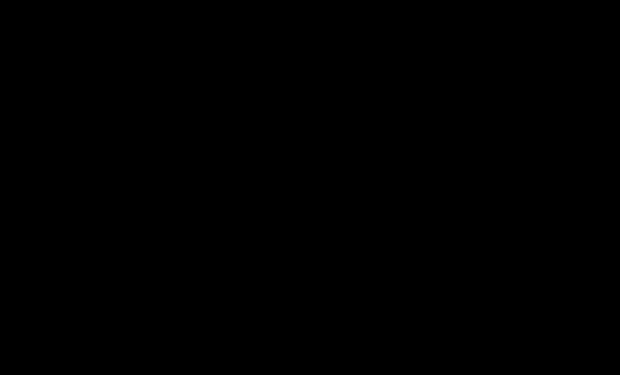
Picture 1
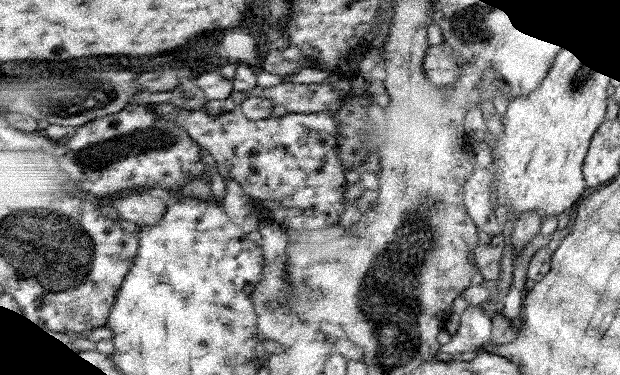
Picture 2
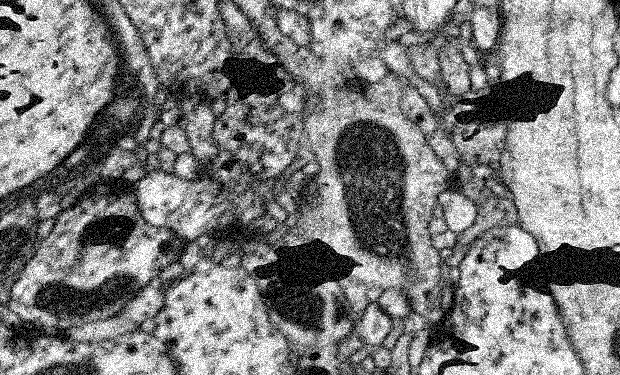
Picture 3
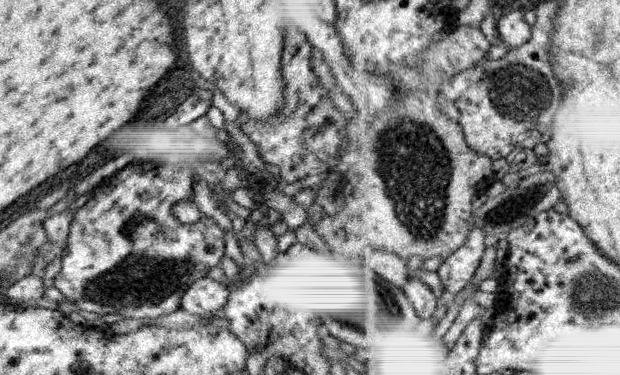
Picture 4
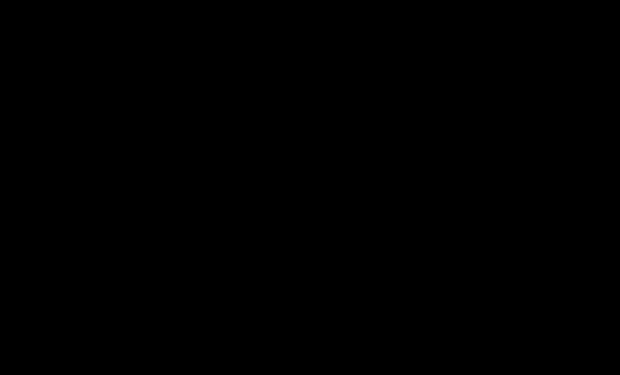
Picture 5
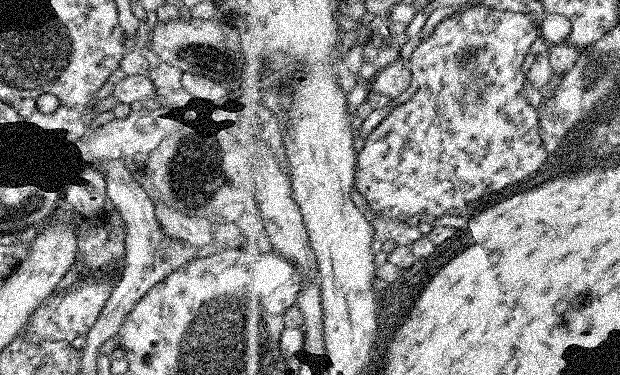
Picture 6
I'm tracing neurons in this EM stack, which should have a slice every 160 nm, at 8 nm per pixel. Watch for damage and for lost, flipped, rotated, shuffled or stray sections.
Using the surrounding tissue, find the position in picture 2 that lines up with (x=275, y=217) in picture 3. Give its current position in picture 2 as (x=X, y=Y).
(x=317, y=217)

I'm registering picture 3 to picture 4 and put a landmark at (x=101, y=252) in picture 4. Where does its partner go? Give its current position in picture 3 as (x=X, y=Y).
(x=68, y=257)

